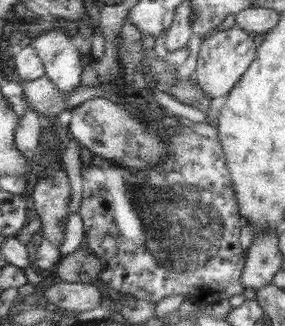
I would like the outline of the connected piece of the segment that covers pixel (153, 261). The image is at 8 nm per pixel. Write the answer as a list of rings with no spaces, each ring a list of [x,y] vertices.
[[[193,131],[181,132],[176,136],[161,136],[167,137],[167,160],[163,162],[163,164],[159,164],[159,166],[153,166],[151,170],[143,170],[143,172],[131,172],[129,168],[119,168],[119,166],[115,166],[115,164],[111,164],[111,162],[103,160],[101,156],[97,156],[97,154],[92,154],[92,162],[89,162],[87,165],[82,165],[81,168],[81,177],[83,180],[82,187],[82,201],[79,207],[79,214],[83,221],[83,229],[84,229],[84,238],[82,245],[86,247],[90,252],[93,252],[99,258],[105,261],[105,268],[103,268],[102,273],[100,274],[101,282],[107,284],[107,286],[111,287],[114,291],[121,291],[124,293],[129,293],[135,295],[138,299],[148,300],[149,302],[161,302],[161,300],[165,300],[165,298],[169,298],[169,296],[185,296],[187,301],[191,301],[192,303],[211,305],[212,302],[206,302],[207,298],[211,298],[211,296],[215,296],[215,300],[225,300],[225,298],[233,298],[233,296],[241,296],[243,292],[245,292],[244,284],[241,282],[241,277],[248,259],[247,249],[243,249],[243,244],[241,244],[241,228],[243,228],[243,224],[245,224],[245,219],[241,216],[240,206],[237,202],[236,189],[233,188],[233,180],[231,176],[231,172],[229,172],[229,166],[227,164],[227,158],[225,154],[225,150],[223,150],[223,145],[221,141],[218,139],[210,139],[205,136],[200,136]]]

